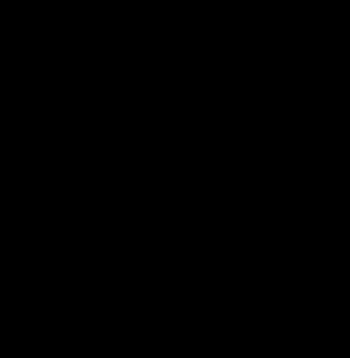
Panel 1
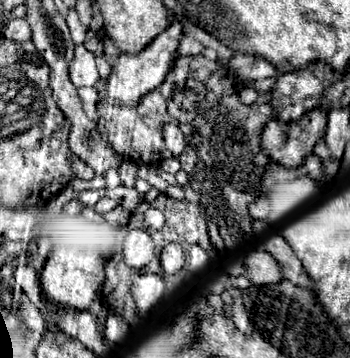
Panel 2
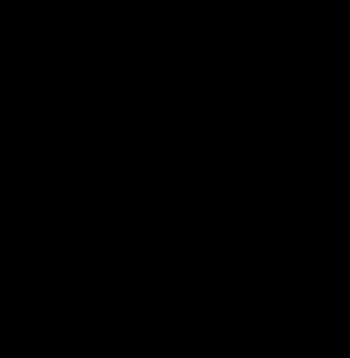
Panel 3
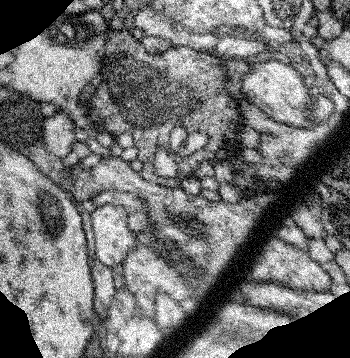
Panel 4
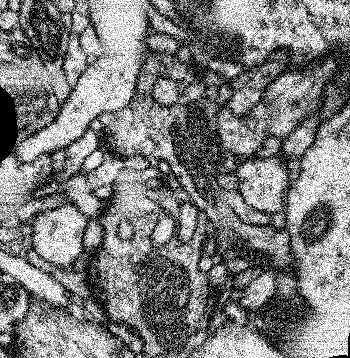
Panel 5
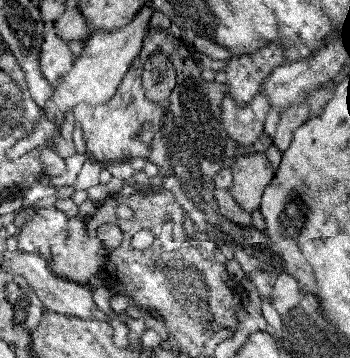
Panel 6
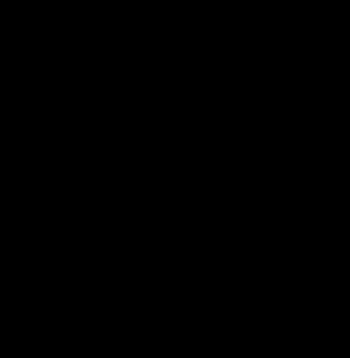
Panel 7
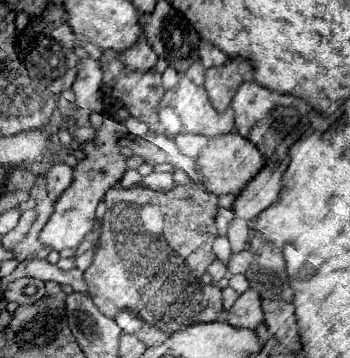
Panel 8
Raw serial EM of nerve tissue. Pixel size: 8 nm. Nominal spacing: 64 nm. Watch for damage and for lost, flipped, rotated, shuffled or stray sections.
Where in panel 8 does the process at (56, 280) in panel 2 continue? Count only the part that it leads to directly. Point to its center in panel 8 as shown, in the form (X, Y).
(73, 218)

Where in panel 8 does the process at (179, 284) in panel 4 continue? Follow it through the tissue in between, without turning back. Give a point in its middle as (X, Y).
(199, 116)

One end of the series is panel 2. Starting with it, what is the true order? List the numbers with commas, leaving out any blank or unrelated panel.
2, 6, 5, 4, 8

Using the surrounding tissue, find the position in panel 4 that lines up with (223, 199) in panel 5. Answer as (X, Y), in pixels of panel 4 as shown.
(133, 198)

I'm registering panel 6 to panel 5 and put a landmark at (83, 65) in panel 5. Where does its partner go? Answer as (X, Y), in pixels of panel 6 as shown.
(61, 56)

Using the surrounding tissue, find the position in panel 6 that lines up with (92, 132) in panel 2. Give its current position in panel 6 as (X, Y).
(70, 134)

